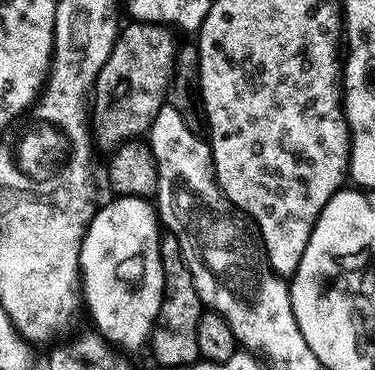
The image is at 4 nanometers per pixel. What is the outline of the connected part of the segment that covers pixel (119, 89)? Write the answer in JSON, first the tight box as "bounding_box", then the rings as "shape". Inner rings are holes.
{"bounding_box":[90,20,178,147],"shape":[[[133,20],[119,30],[106,63],[96,76],[94,92],[90,97],[90,132],[95,144],[115,147],[126,141],[147,134],[152,128],[152,120],[166,103],[168,86],[172,84],[172,72],[176,69],[178,41],[172,38],[173,30],[167,25],[153,25],[150,21]]]}

